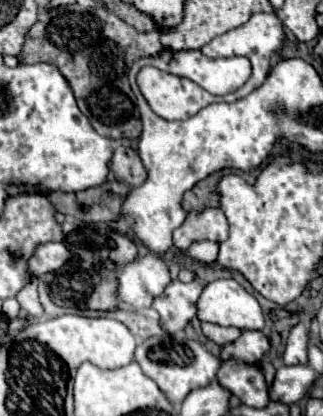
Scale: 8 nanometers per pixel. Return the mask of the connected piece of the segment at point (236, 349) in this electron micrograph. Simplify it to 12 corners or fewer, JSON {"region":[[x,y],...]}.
{"region":[[244,331],[222,347],[220,359],[258,363],[268,349],[262,331]]}

